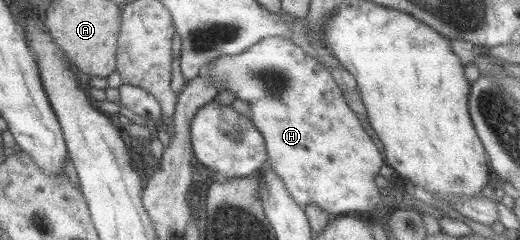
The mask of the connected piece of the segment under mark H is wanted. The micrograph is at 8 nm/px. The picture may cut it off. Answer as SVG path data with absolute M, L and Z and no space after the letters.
M266 37L250 45L242 53L236 55L221 55L205 63L198 75L207 77L209 81L217 83L224 91L230 91L234 93L234 97L238 101L245 101L248 106L248 116L250 121L254 124L254 127L260 132L264 144L266 147L267 161L266 166L270 167L272 171L282 180L285 185L286 191L289 196L300 207L304 207L306 204L316 204L320 209L323 209L330 217L342 216L347 213L355 211L370 211L380 201L380 194L378 193L378 187L374 184L374 176L378 174L379 167L384 163L383 153L379 148L374 146L371 141L367 129L360 125L359 119L356 114L350 109L350 106L346 103L345 97L341 89L336 85L336 82L331 78L331 73L324 65L318 62L312 55L306 55L302 49L300 49L293 39L282 39L280 37Z

